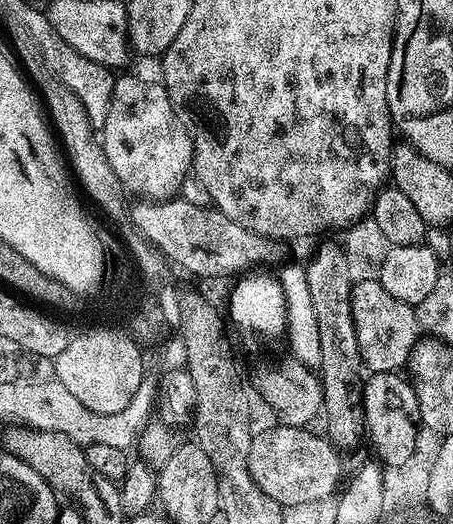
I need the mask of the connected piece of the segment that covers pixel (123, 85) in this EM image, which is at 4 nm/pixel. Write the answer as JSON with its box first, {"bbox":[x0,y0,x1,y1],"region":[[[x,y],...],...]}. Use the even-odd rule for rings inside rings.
{"bbox":[103,75,193,201],"region":[[[125,75],[114,82],[111,109],[103,128],[103,146],[121,186],[145,201],[174,198],[193,170],[191,137],[183,129],[183,121],[179,121],[171,97],[160,81],[152,83],[137,75]]]}

